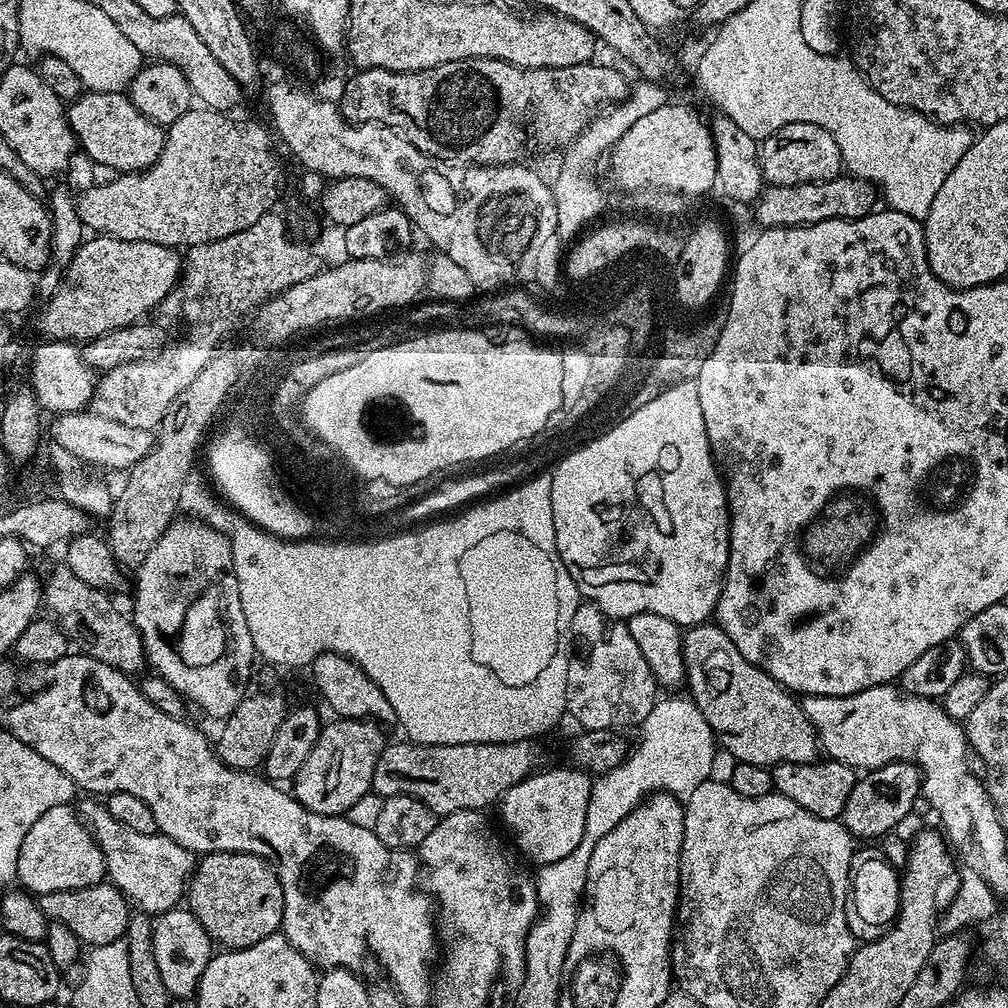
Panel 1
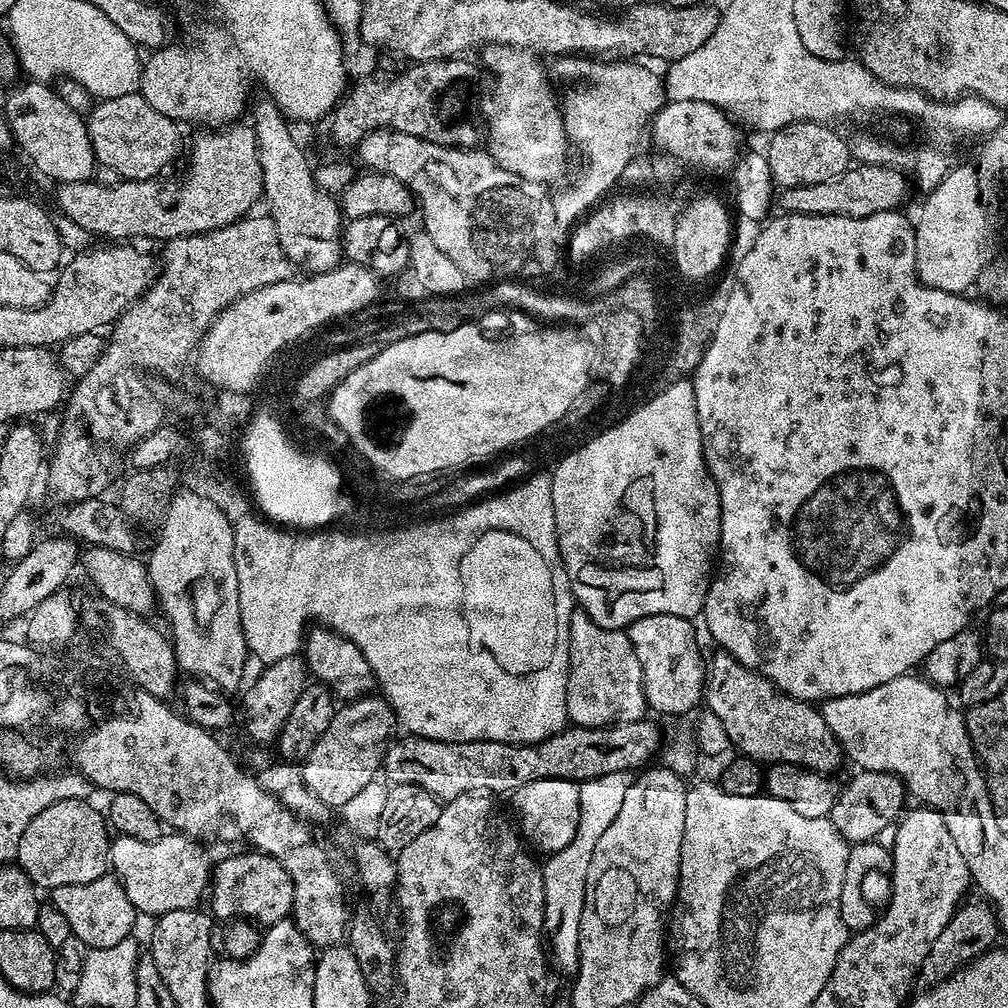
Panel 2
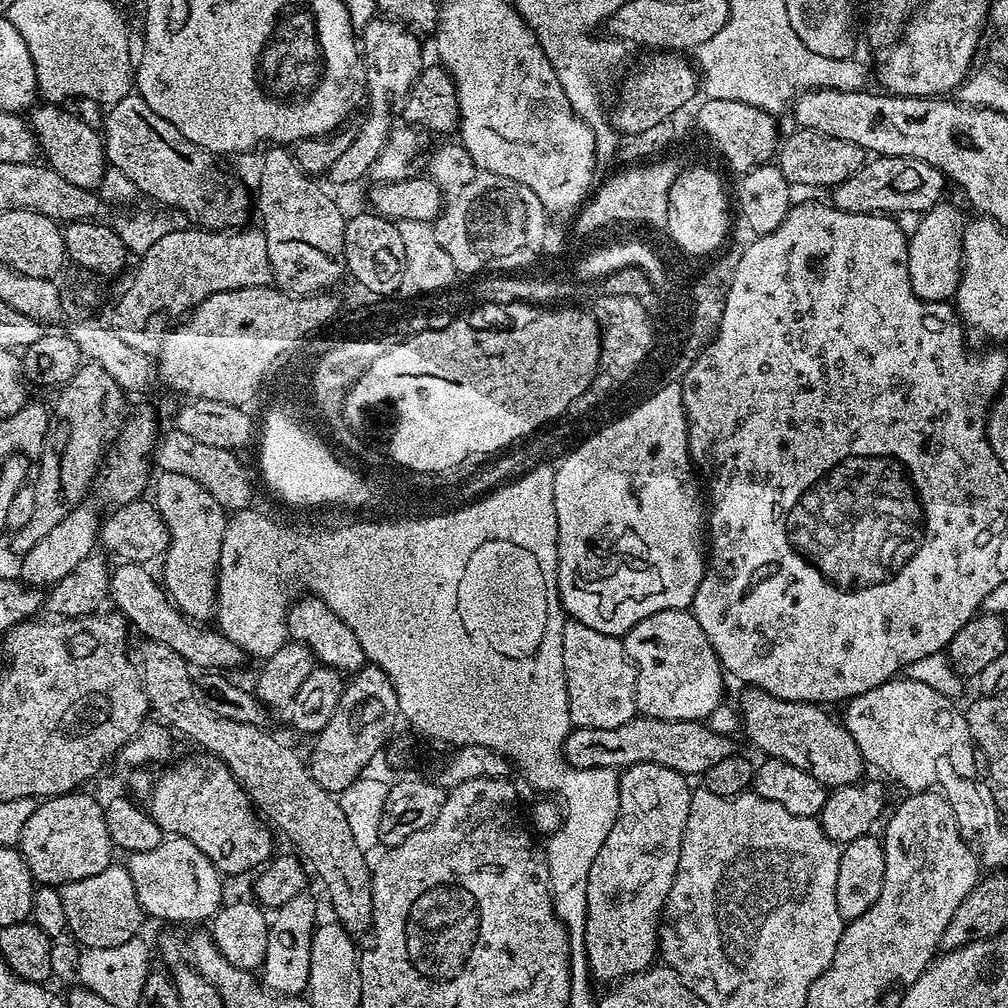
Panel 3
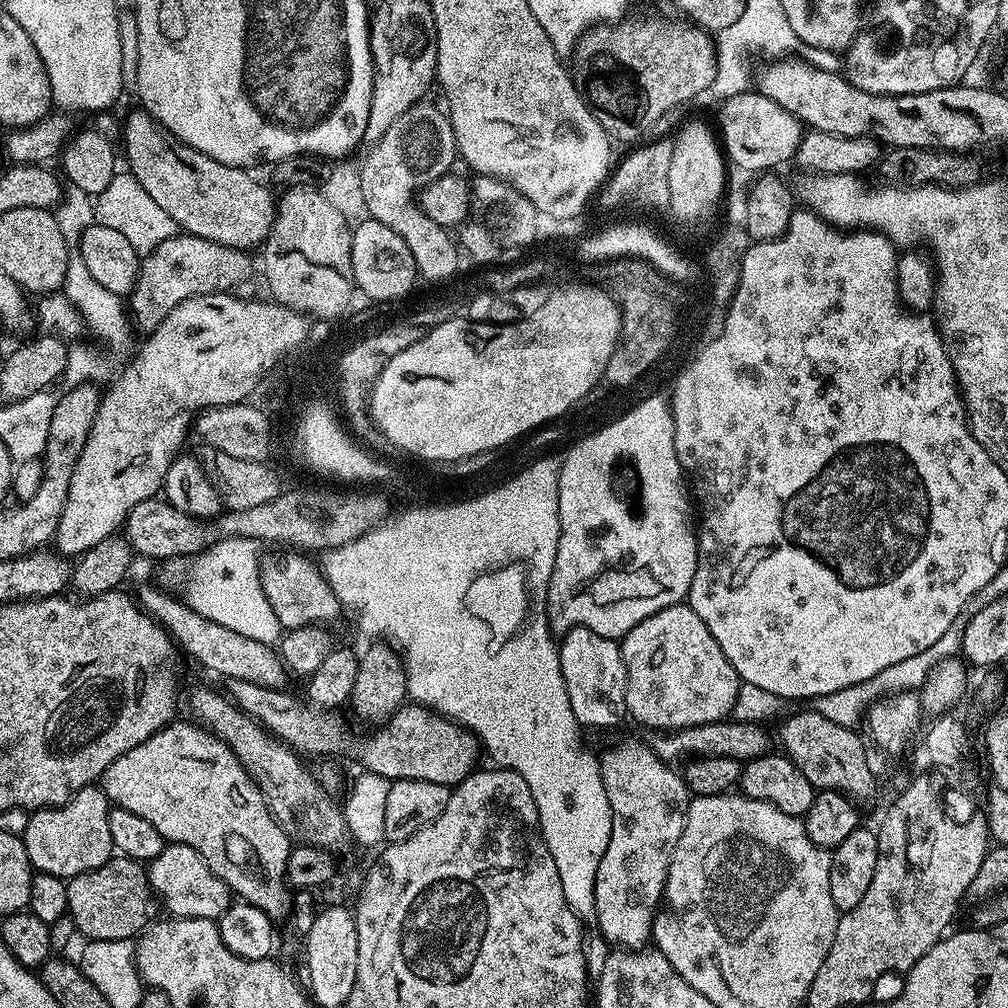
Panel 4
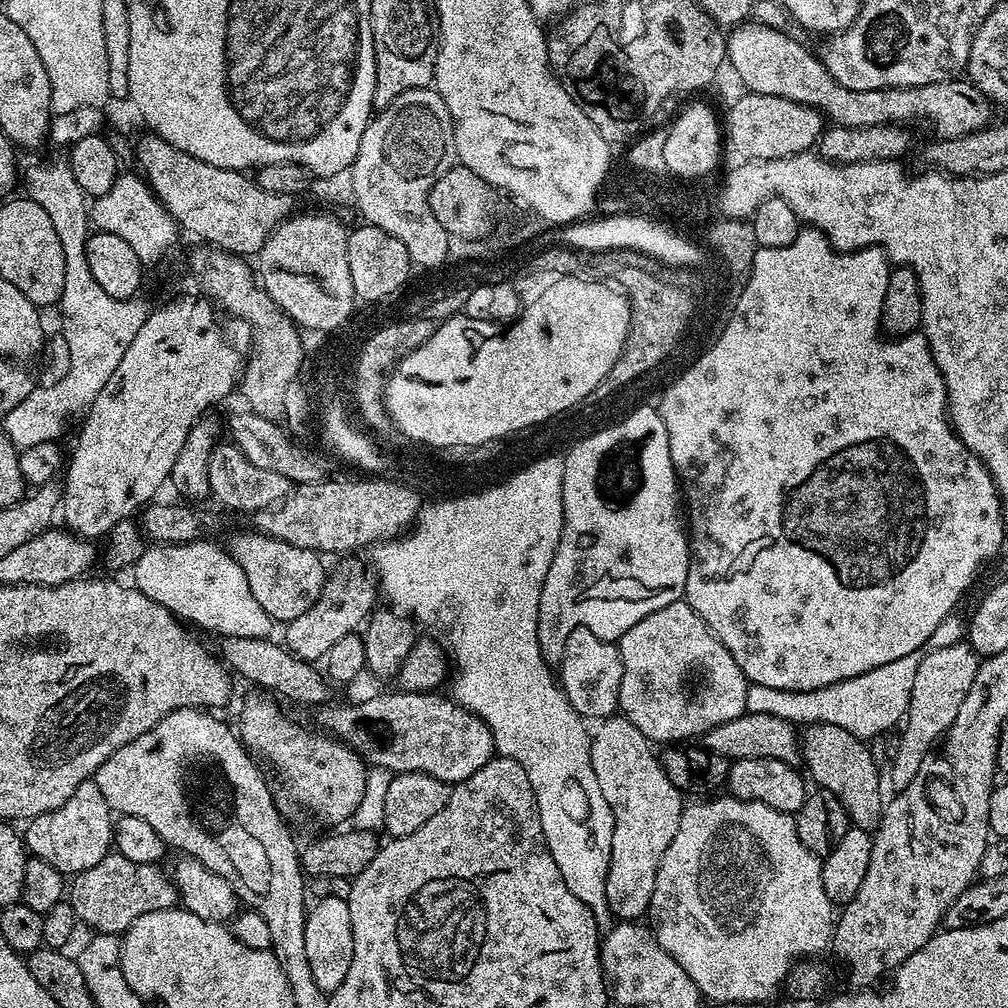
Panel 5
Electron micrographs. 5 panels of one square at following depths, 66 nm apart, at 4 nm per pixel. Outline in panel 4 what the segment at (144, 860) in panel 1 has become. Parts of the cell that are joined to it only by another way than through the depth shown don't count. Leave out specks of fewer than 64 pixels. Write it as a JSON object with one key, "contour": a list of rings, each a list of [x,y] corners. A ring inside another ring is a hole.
{"contour":[[[168,844],[147,865],[148,885],[152,887],[152,895],[162,905],[165,913],[179,918],[206,918],[217,921],[230,905],[230,889],[215,876],[206,866],[206,862],[194,850],[185,844]]]}

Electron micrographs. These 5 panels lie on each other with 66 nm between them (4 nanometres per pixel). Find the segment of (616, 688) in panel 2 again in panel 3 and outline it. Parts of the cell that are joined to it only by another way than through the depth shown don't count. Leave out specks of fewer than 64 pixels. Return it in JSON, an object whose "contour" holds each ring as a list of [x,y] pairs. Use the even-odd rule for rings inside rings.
{"contour":[[[569,619],[562,634],[562,662],[566,670],[566,690],[573,728],[614,730],[614,726],[622,726],[622,722],[630,722],[636,717],[636,667],[626,654],[621,637],[610,632],[590,630],[590,626],[582,626],[582,622]]]}

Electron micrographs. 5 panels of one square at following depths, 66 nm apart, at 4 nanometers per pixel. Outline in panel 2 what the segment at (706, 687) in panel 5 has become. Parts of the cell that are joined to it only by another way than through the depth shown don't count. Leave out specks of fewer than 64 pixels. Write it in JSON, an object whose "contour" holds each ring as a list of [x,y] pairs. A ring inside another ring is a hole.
{"contour":[[[654,614],[638,618],[626,631],[642,662],[644,702],[649,709],[664,716],[680,716],[691,708],[701,707],[704,699],[706,660],[700,657],[700,644],[696,641],[693,621],[674,614]]]}

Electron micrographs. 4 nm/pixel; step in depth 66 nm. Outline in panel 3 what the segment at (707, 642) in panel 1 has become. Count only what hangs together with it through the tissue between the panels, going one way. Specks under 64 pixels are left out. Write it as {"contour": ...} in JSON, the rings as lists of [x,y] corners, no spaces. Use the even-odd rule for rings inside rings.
{"contour":[[[748,686],[743,691],[741,704],[738,704],[742,713],[742,732],[748,735],[749,742],[758,751],[764,752],[760,754],[790,762],[790,766],[798,766],[798,770],[808,770],[829,790],[861,783],[866,765],[858,750],[858,742],[850,738],[850,730],[846,730],[837,717],[835,720],[828,713],[831,711],[819,704],[783,700],[760,688]]]}

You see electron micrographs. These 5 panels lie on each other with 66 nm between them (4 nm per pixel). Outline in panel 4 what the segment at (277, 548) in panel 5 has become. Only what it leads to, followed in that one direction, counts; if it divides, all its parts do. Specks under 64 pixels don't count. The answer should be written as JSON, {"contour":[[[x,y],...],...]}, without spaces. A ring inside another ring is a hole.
{"contour":[[[304,554],[284,556],[281,560],[265,559],[260,565],[260,585],[278,618],[281,629],[328,626],[342,613],[342,605],[328,584],[323,571],[307,560]]]}

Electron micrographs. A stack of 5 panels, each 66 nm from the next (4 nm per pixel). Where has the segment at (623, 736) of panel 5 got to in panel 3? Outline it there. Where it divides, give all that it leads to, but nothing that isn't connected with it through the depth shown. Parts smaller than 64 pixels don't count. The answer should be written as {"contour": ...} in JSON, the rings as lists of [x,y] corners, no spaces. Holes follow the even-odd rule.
{"contour":[[[632,764],[629,768],[619,773],[620,777],[620,813],[610,830],[606,834],[606,842],[602,842],[602,850],[598,850],[598,858],[594,858],[594,866],[590,866],[590,874],[586,882],[586,930],[584,931],[584,955],[588,958],[588,971],[593,981],[608,980],[607,982],[619,982],[625,976],[632,976],[636,972],[644,972],[653,967],[658,956],[658,937],[660,935],[660,922],[664,914],[664,903],[668,900],[670,886],[674,882],[674,874],[678,870],[678,858],[682,838],[686,830],[686,818],[690,814],[690,802],[693,789],[688,788],[689,781],[684,773],[675,772],[666,766],[657,764]]]}

